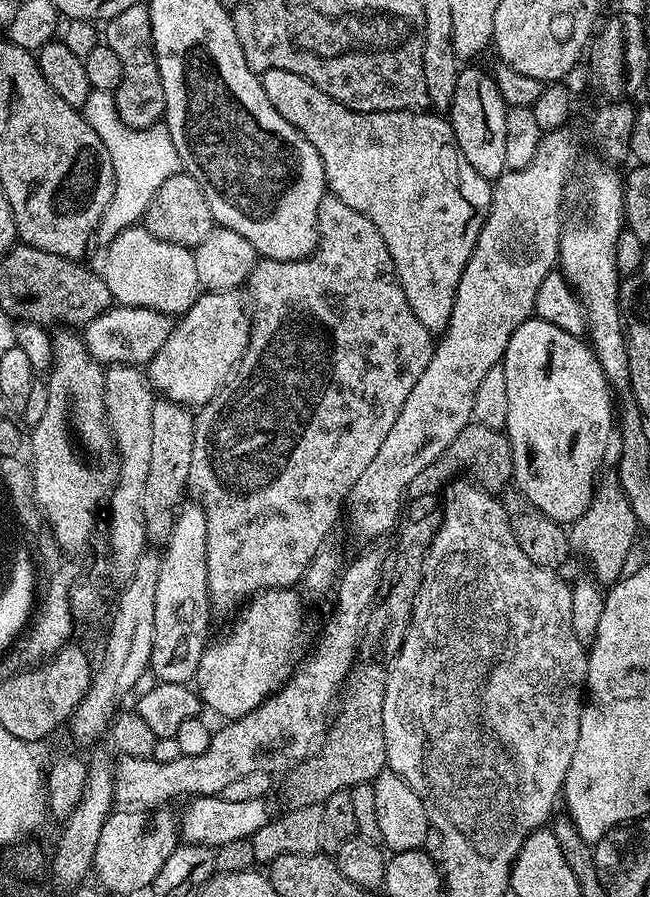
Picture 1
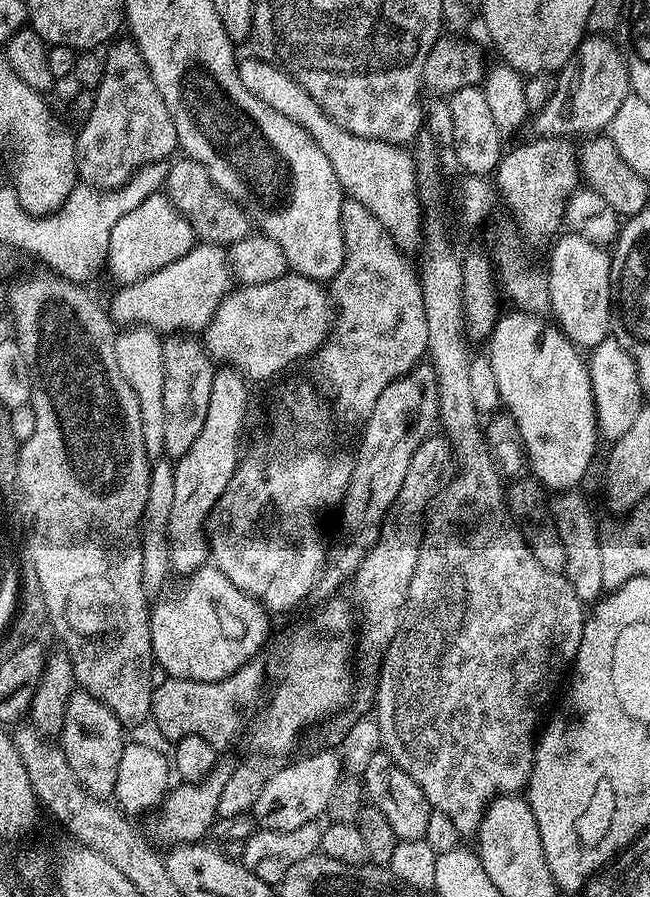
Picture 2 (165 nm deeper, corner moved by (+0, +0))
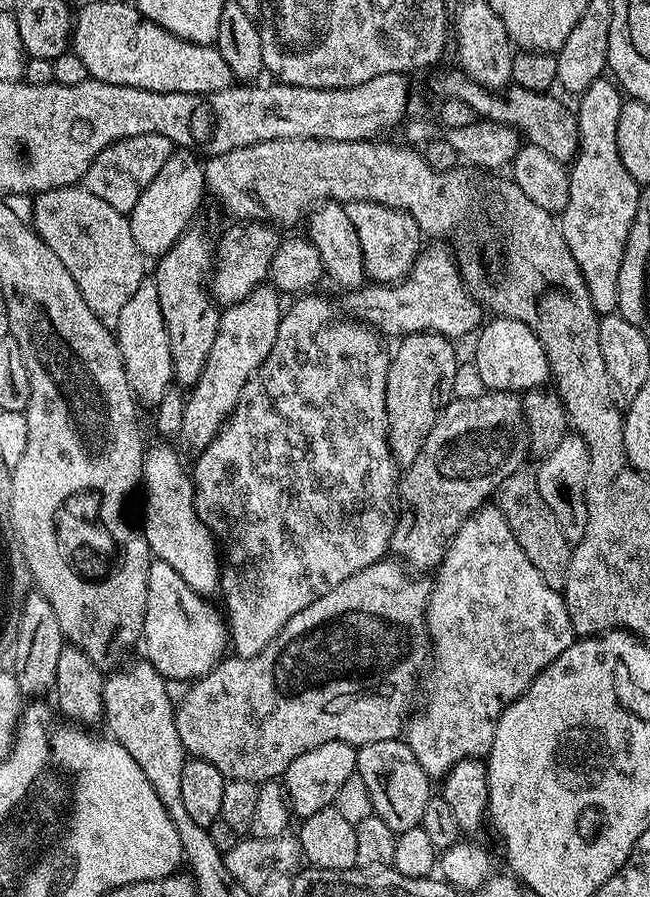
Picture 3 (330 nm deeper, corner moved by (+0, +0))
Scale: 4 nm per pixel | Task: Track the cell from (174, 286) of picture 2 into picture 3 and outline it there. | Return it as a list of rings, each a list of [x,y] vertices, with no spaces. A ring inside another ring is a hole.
[[[236,222],[221,234],[214,244],[214,267],[210,277],[212,299],[217,305],[227,306],[242,302],[246,294],[261,287],[268,280],[274,250],[278,250],[282,236],[267,222]]]

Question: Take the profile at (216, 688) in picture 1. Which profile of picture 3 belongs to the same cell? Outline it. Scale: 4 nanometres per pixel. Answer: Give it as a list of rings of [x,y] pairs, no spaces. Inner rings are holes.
[[[153,559],[146,594],[142,648],[144,644],[143,655],[165,680],[195,682],[225,659],[230,648],[228,625],[221,609],[216,609],[212,602],[188,586],[178,570],[170,570],[166,562]]]

